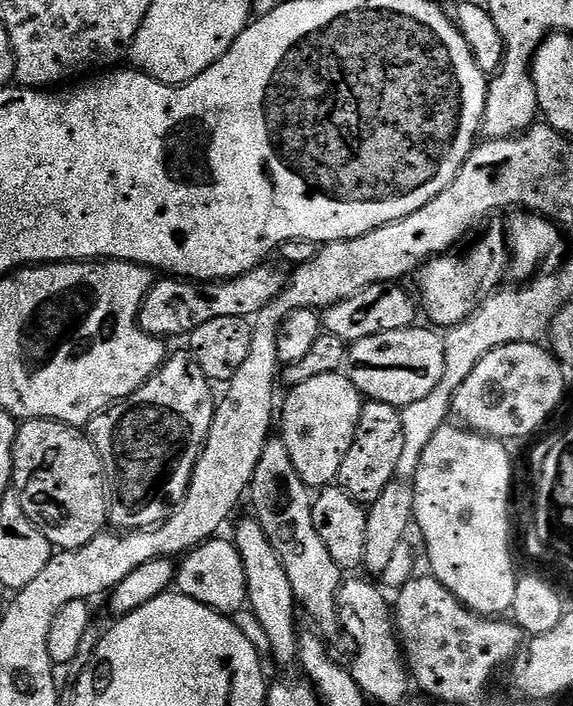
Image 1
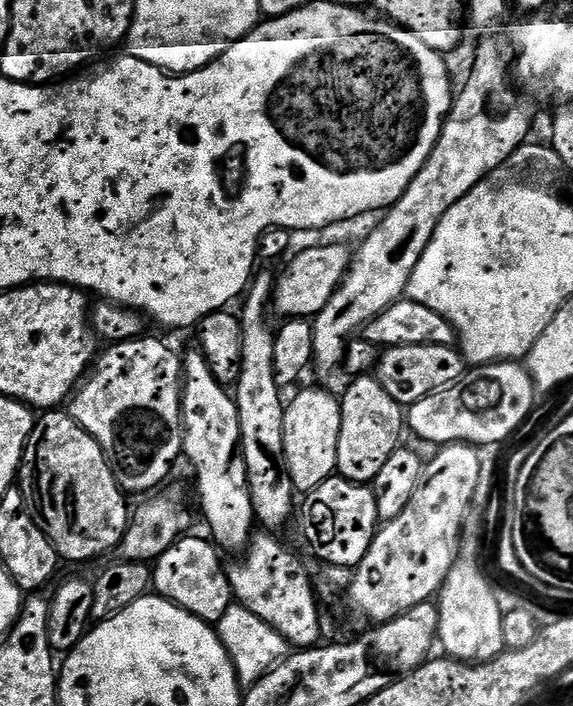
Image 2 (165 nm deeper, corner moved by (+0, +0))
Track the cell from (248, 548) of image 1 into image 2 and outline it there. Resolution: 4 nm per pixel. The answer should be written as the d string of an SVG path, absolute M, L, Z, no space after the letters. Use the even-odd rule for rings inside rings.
M192 350L182 360L186 379L182 384L180 405L184 415L184 451L196 471L196 492L200 495L200 508L208 523L211 539L221 549L242 550L254 534L252 524L257 523L256 511L250 498L246 462L240 452L240 419L235 399L225 385L219 384L198 350Z

